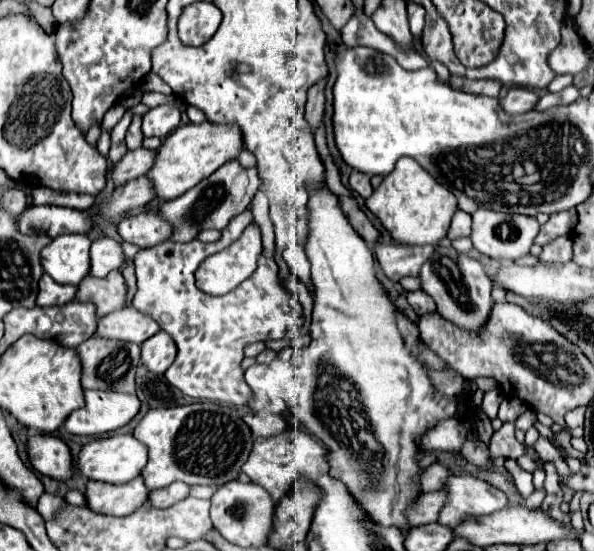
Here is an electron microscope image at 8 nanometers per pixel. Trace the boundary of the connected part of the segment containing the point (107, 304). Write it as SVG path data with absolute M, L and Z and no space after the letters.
M118 270L110 272L106 278L86 276L78 284L76 292L76 302L92 302L96 306L98 318L122 308L124 298L126 298L126 286Z

